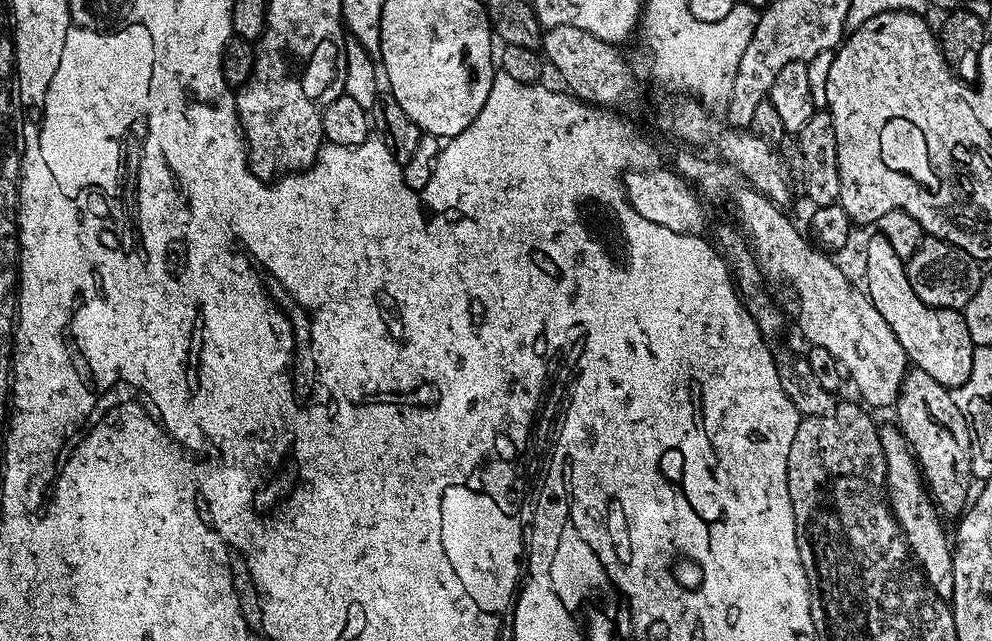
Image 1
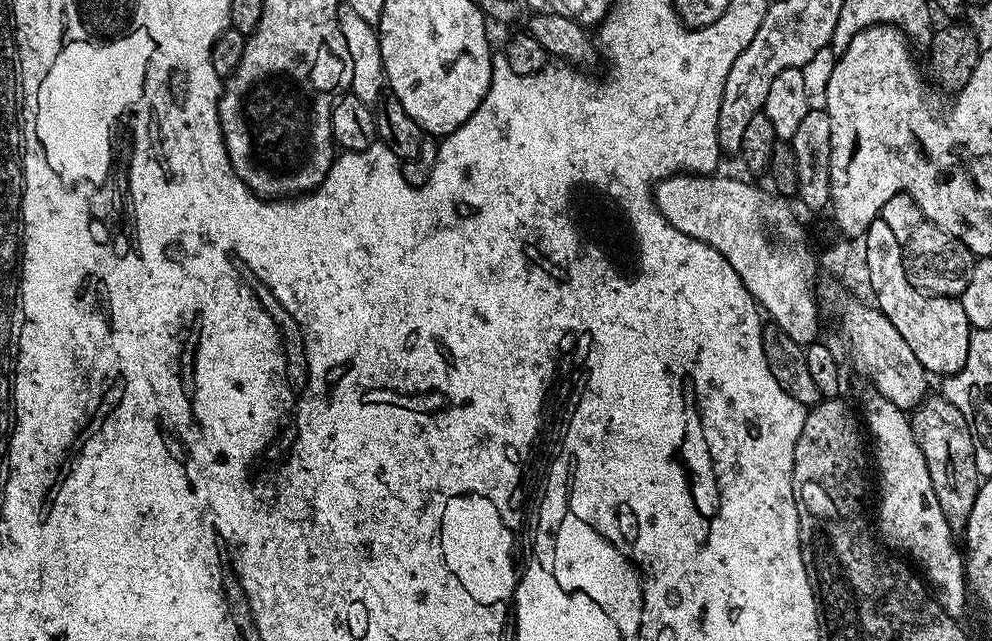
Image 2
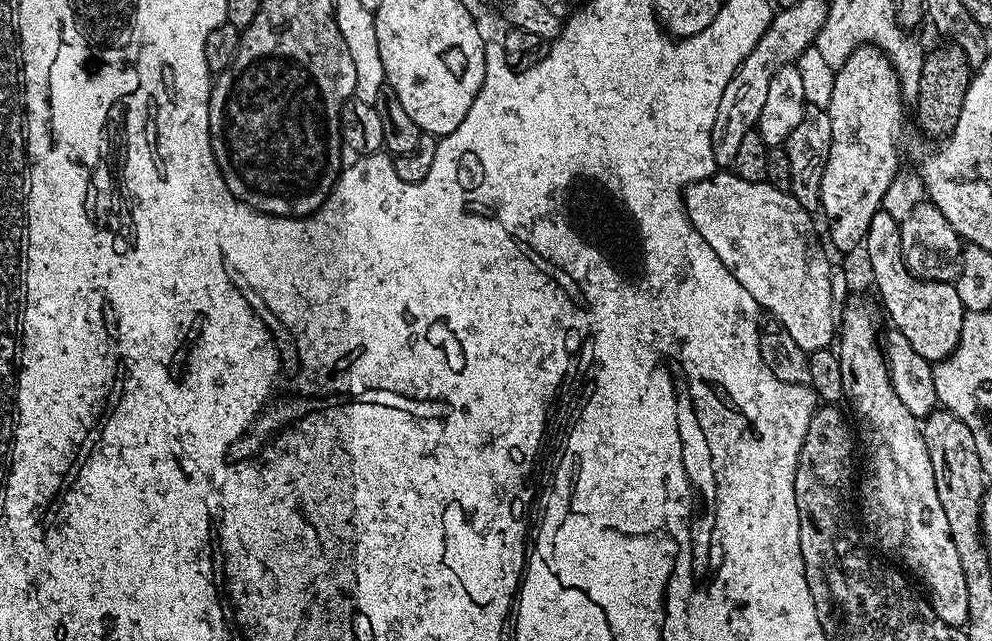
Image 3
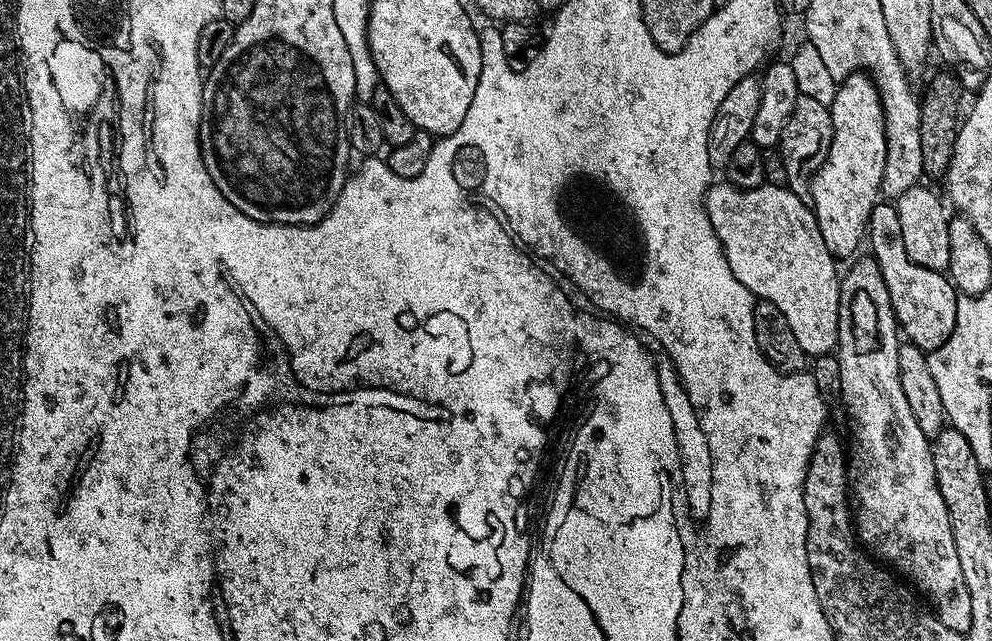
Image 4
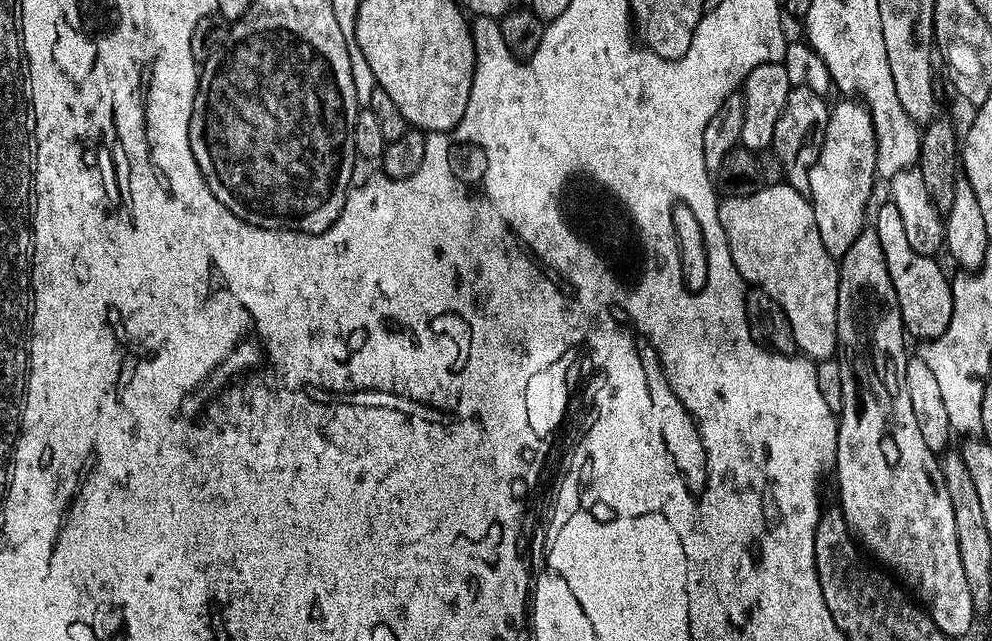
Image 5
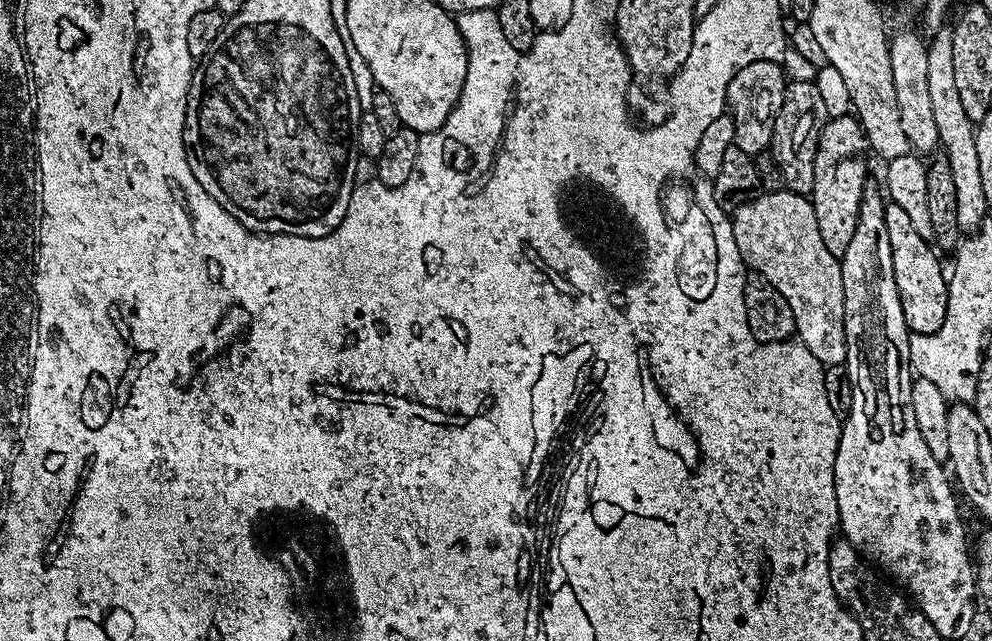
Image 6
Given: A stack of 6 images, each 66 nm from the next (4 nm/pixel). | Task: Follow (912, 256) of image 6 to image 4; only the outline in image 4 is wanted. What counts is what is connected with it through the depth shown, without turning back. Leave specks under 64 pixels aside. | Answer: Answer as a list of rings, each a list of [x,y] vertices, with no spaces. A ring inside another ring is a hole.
[[[876,203],[868,219],[866,244],[872,247],[871,259],[878,262],[886,290],[890,290],[890,302],[901,333],[925,354],[942,346],[954,330],[956,286],[944,272],[926,270],[926,266],[918,266],[908,257],[906,245],[902,243],[902,226],[898,222],[895,203]]]

